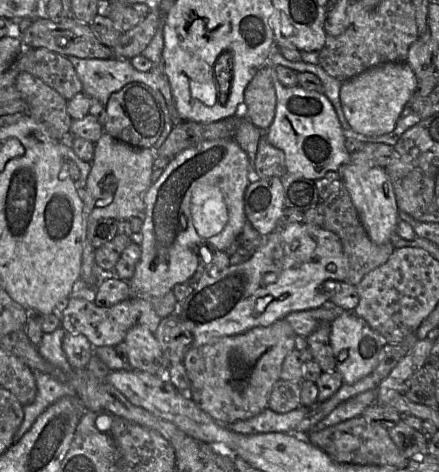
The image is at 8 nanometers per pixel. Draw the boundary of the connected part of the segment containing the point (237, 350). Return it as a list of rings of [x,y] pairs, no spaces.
[[[282,319],[270,326],[255,327],[242,334],[223,337],[199,347],[190,347],[182,361],[191,383],[189,397],[220,424],[231,424],[256,416],[267,408],[270,393],[280,378],[283,360],[295,349],[296,336],[290,324]]]

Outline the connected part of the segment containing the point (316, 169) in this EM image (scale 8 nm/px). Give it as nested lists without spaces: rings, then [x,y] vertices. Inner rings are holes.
[[[272,72],[272,82],[276,92],[276,111],[272,124],[264,134],[272,146],[283,151],[287,174],[301,175],[316,181],[323,178],[327,172],[338,171],[349,161],[349,154],[346,148],[346,137],[330,100],[324,94],[306,90],[300,86],[283,86],[275,72]]]

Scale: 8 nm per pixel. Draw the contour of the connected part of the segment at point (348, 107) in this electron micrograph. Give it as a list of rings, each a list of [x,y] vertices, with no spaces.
[[[408,62],[383,63],[342,81],[340,102],[346,121],[356,133],[364,136],[381,136],[392,132],[417,84],[418,79]]]

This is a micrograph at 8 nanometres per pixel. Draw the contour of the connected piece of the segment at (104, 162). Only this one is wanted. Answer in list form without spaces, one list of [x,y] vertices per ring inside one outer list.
[[[103,133],[94,144],[94,156],[84,196],[85,213],[93,218],[131,218],[145,210],[145,196],[152,185],[155,148],[134,147]]]

